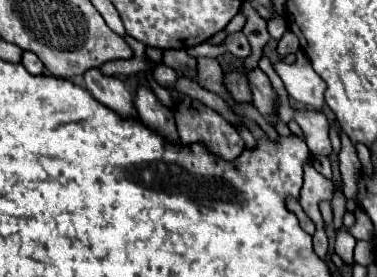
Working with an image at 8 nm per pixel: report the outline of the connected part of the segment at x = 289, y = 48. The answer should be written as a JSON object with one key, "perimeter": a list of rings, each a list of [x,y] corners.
{"perimeter":[[[287,31],[287,33],[283,35],[283,39],[279,41],[279,47],[277,47],[279,57],[283,59],[287,53],[295,53],[297,49],[299,49],[299,39],[297,39],[291,31]]]}

